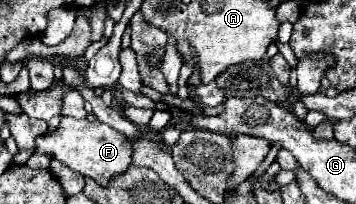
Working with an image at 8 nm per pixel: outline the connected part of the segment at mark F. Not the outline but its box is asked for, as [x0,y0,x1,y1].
[35,116,133,186]

